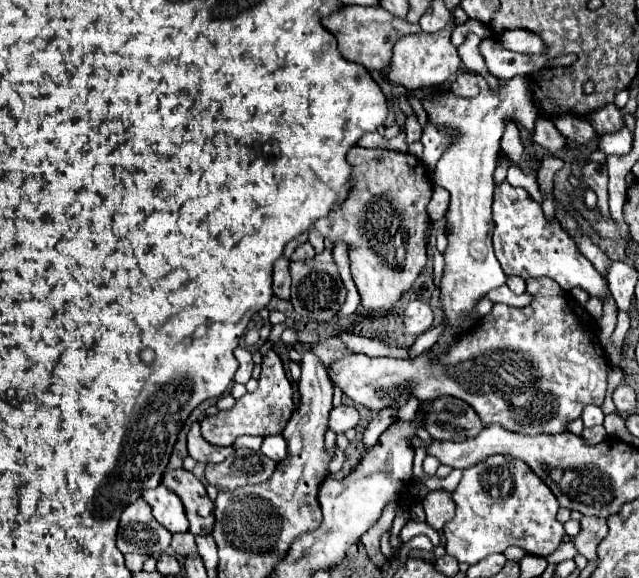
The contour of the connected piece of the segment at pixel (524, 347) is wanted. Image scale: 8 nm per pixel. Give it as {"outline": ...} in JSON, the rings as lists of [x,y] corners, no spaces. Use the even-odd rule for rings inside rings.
{"outline":[[[548,277],[528,279],[526,291],[534,297],[526,307],[510,307],[496,303],[488,315],[484,315],[462,339],[458,339],[446,355],[432,361],[428,353],[414,361],[392,357],[368,357],[368,355],[344,355],[330,363],[328,377],[334,387],[340,387],[346,397],[372,411],[386,407],[402,407],[412,393],[420,401],[432,401],[442,395],[464,399],[484,421],[484,425],[500,423],[508,431],[538,435],[538,433],[564,433],[566,425],[580,417],[582,409],[590,403],[602,405],[608,389],[608,357],[596,339],[596,321],[586,309],[568,297],[558,283]]]}

